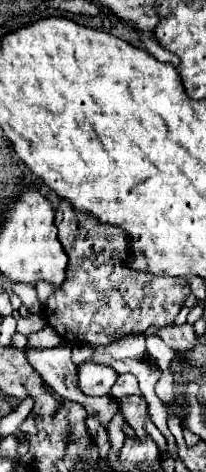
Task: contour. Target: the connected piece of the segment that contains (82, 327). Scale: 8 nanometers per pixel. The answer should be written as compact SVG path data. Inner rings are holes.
M60 201L56 209L58 239L64 245L66 255L70 257L66 269L66 283L54 291L46 301L46 321L52 325L58 335L72 343L92 343L92 345L106 345L110 335L128 335L128 333L142 333L150 325L172 325L176 313L180 311L182 303L190 295L190 285L184 277L156 277L150 273L140 273L124 263L118 251L110 249L110 241L102 241L102 227L112 227L100 223L98 219L78 219L78 211L68 203Z

